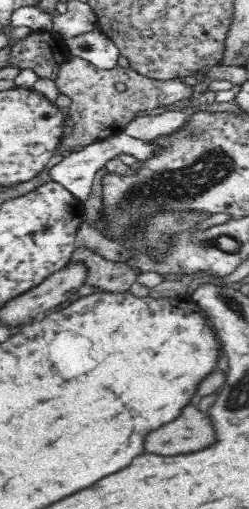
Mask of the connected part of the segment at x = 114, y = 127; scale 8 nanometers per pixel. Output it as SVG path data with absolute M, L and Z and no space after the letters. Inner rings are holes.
M72 55L61 65L55 82L58 90L72 100L66 114L74 121L73 131L63 135L57 148L58 152L64 155L77 145L84 147L123 133L125 125L136 117L138 111L177 102L182 104L191 98L193 93L193 87L182 83L180 79L154 80L134 72L130 66L121 67L119 64L116 64L114 69L105 71L81 57ZM117 83L124 84L126 89L118 91L115 87Z

